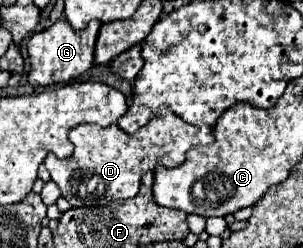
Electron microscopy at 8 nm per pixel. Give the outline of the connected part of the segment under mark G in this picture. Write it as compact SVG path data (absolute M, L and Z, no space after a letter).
M57 20L51 28L33 34L27 42L27 56L31 62L29 84L49 86L57 82L67 82L83 74L93 64L93 48L97 42L99 28L101 28L99 20L91 20L83 30L73 30L67 20Z

